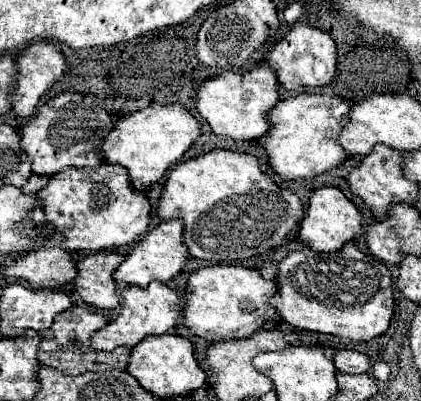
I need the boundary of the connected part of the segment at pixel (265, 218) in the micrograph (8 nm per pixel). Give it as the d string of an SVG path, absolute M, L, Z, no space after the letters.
M215 149L205 155L179 163L169 173L169 179L161 191L157 215L163 219L181 217L185 221L183 237L191 257L205 259L211 263L221 261L233 265L239 259L249 259L253 255L261 255L281 247L285 239L297 233L301 223L299 215L303 215L303 205L295 193L277 187L277 183L265 171L261 171L261 161L253 153Z

